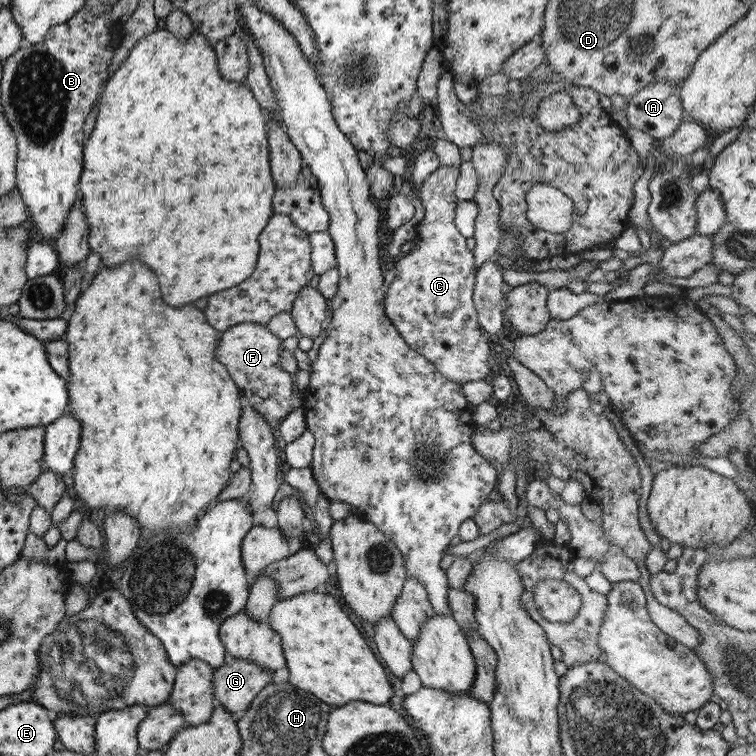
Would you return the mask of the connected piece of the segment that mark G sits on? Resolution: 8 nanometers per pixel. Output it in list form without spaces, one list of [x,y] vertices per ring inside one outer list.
[[[227,654],[224,657],[224,663],[212,672],[212,683],[214,684],[212,698],[216,704],[221,705],[226,711],[237,717],[247,710],[255,695],[269,684],[271,676],[273,676],[273,672]]]

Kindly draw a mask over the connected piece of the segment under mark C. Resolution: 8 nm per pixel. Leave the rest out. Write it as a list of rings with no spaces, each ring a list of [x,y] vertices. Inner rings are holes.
[[[455,165],[439,166],[423,179],[418,196],[424,208],[424,215],[416,225],[416,236],[411,239],[412,249],[395,259],[393,280],[384,290],[383,302],[385,316],[393,324],[403,342],[411,350],[421,354],[426,361],[432,362],[445,378],[461,386],[465,382],[481,380],[489,372],[487,361],[490,357],[486,335],[481,334],[472,304],[472,289],[476,274],[476,270],[473,270],[474,256],[466,247],[466,238],[453,224],[457,201],[454,195],[457,175],[458,168]]]

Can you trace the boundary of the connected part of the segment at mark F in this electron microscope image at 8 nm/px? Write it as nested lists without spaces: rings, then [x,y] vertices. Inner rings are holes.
[[[243,322],[220,334],[214,352],[216,359],[225,367],[237,387],[241,407],[249,406],[259,411],[271,428],[302,404],[294,387],[293,376],[279,365],[279,353],[282,349],[281,340],[264,325]]]

